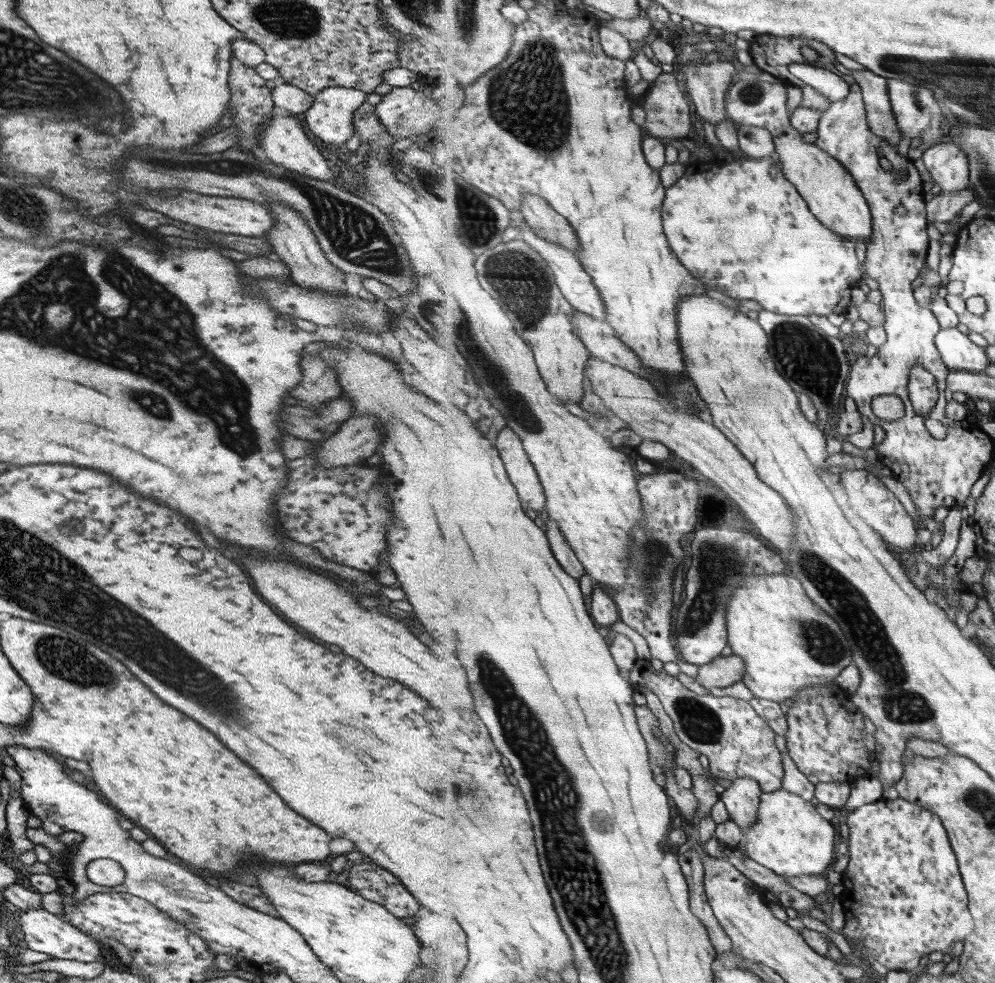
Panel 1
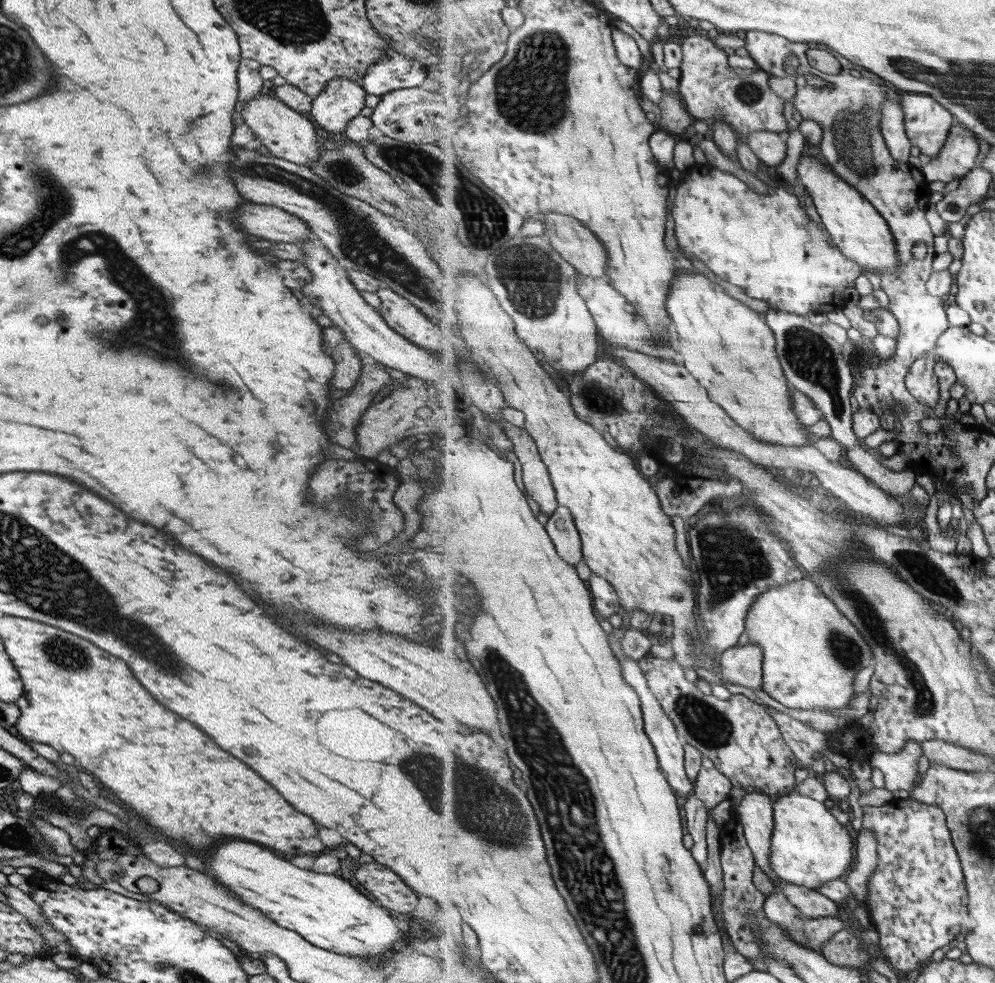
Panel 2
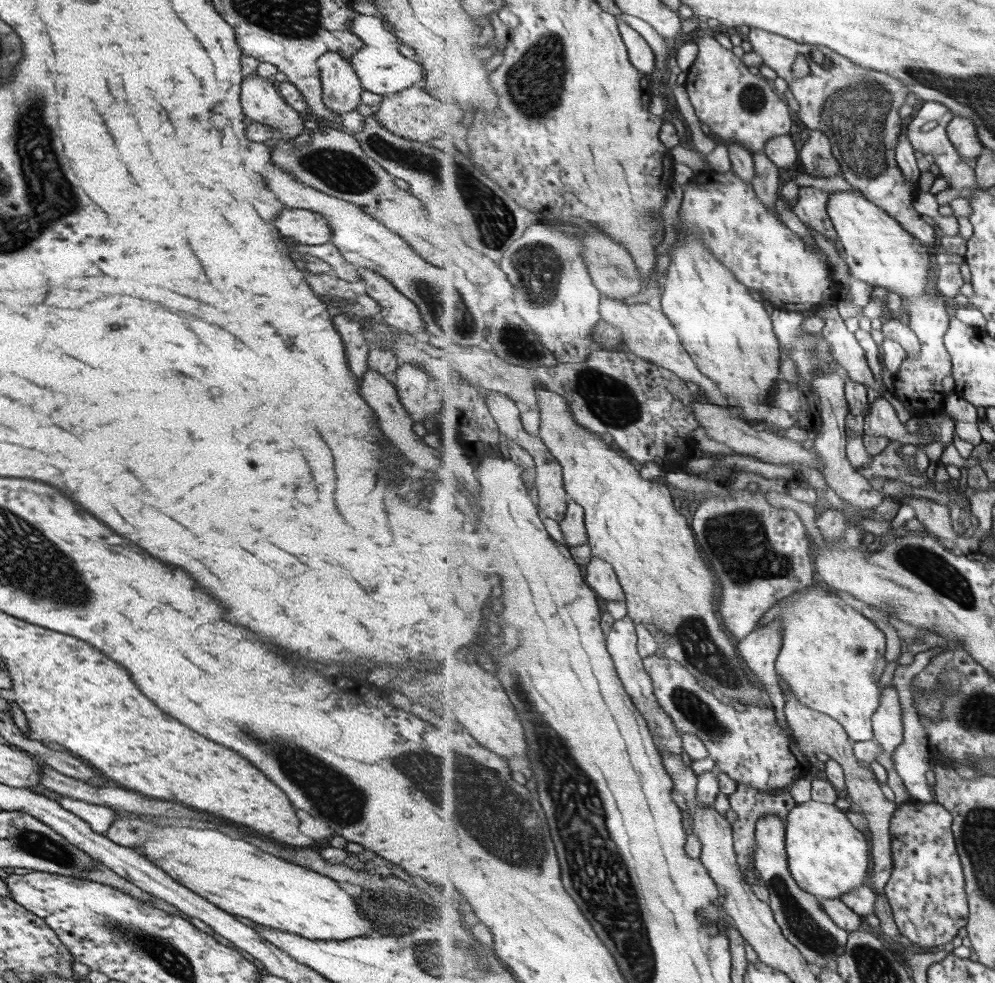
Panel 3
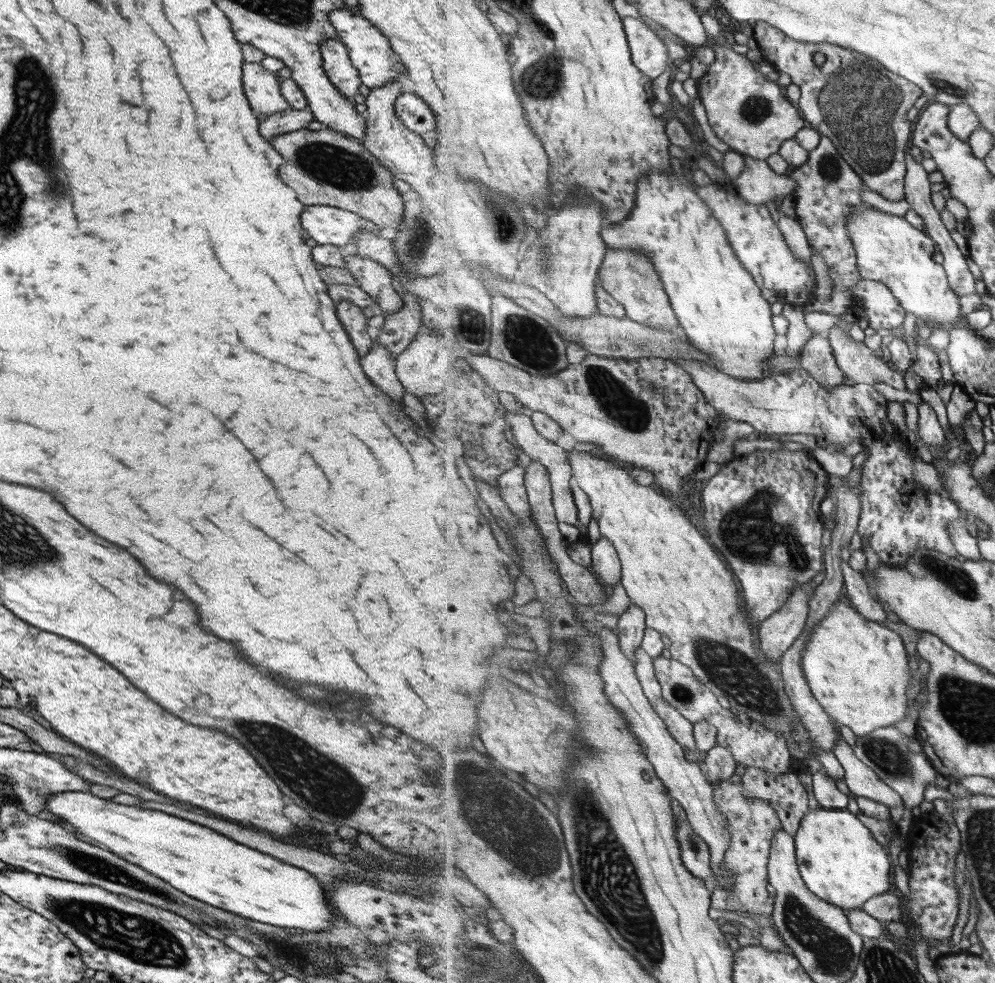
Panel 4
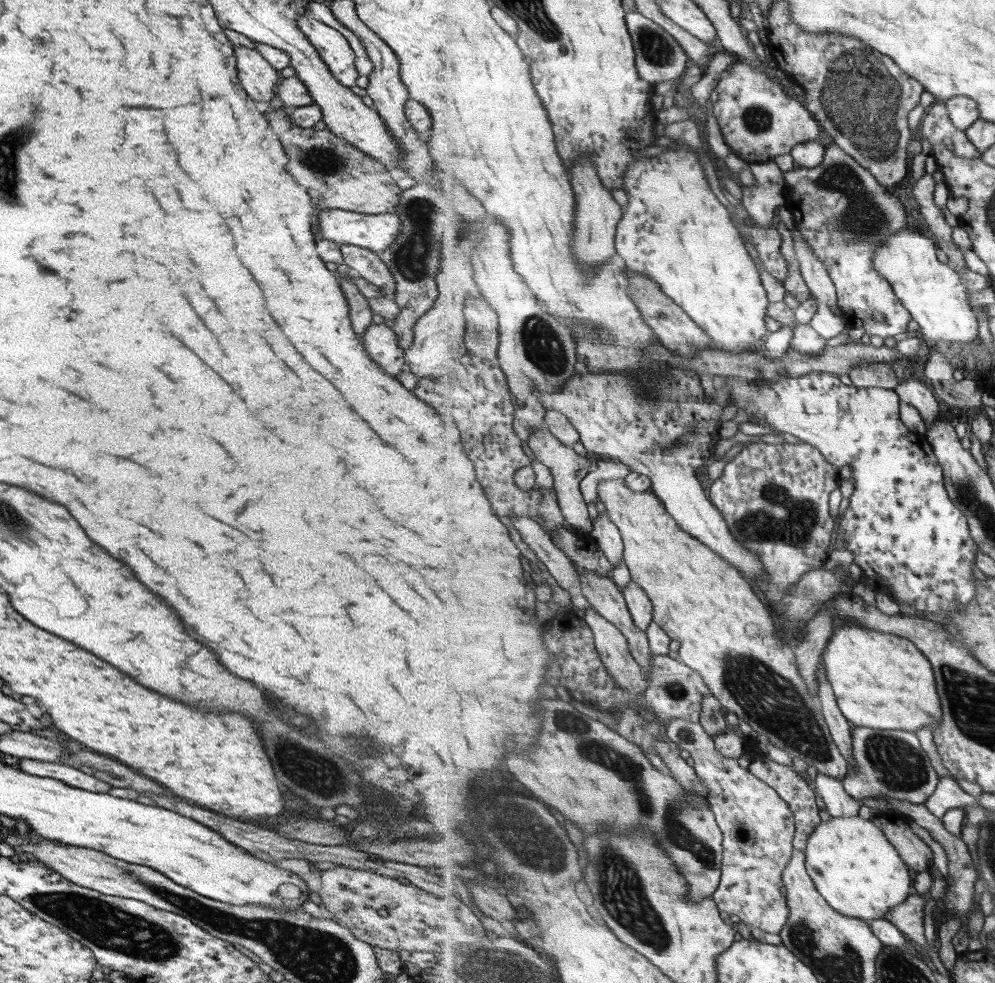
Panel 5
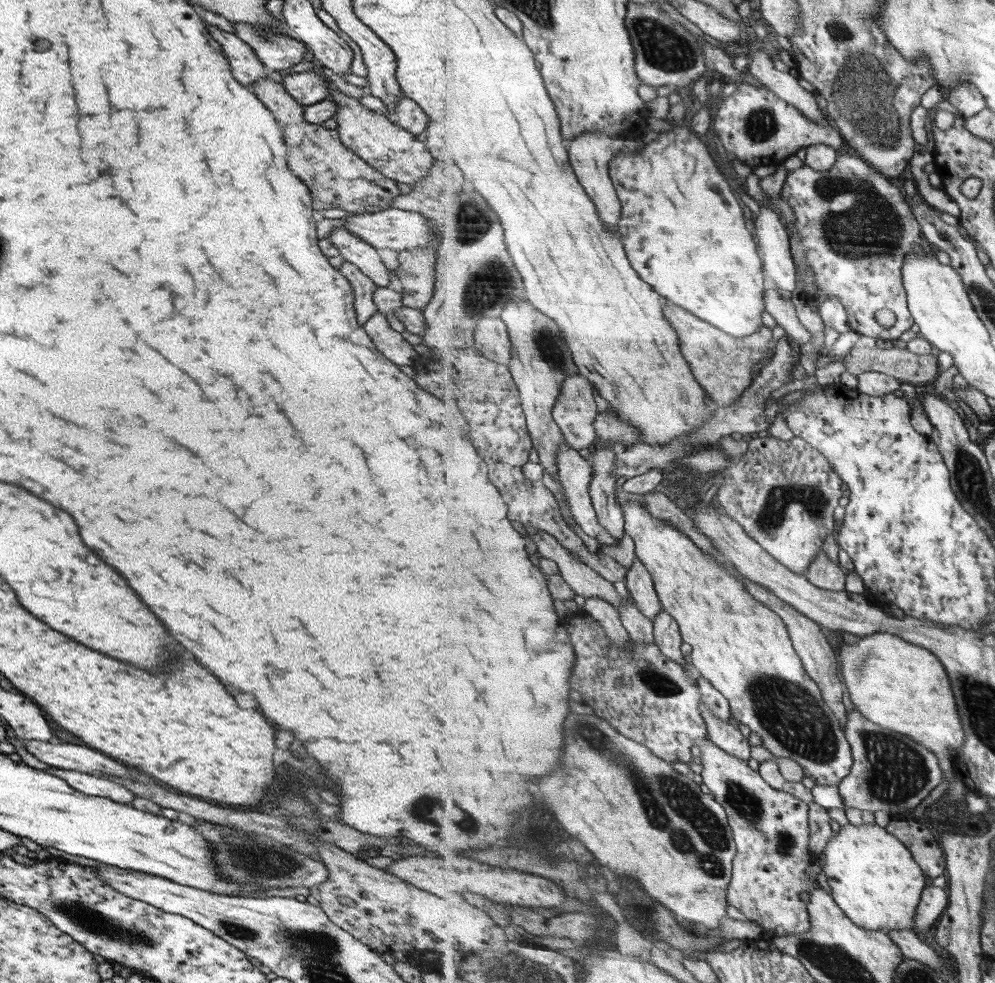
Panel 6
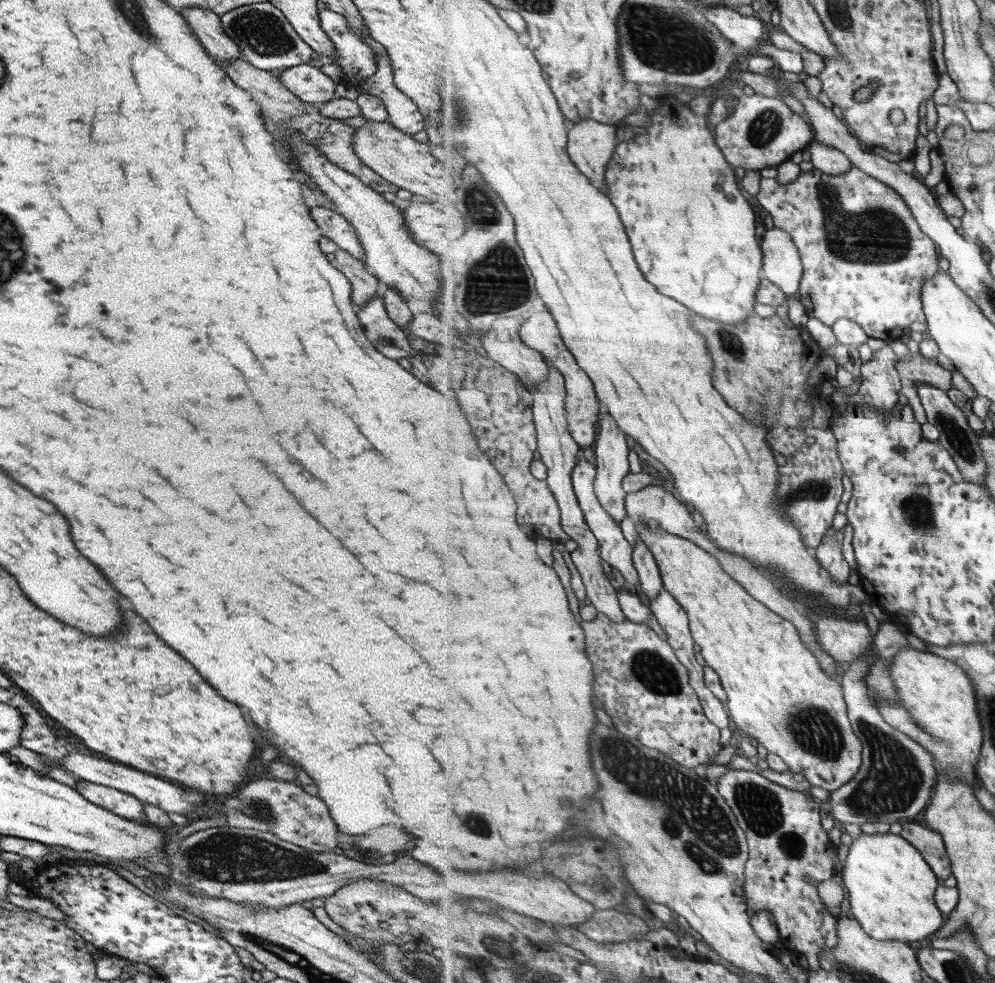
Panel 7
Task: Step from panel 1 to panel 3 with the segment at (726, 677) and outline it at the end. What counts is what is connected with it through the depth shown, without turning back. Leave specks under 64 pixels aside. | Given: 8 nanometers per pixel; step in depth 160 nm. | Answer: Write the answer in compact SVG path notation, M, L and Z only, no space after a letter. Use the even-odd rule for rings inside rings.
M773 620L739 640L738 650L745 666L751 668L751 672L758 676L763 688L770 694L779 724L793 735L785 712L784 690L775 666L783 648L783 631L784 624Z

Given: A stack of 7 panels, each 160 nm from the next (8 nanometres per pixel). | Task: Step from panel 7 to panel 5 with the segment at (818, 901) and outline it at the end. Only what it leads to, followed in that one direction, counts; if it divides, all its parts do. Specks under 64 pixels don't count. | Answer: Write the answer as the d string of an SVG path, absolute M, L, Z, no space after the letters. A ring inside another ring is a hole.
M674 718L668 725L668 738L677 743L685 755L694 761L693 767L698 772L700 781L708 788L708 803L718 818L724 841L724 859L722 882L712 896L720 910L735 914L743 923L750 924L771 934L781 934L783 927L790 920L790 906L785 893L784 872L795 852L794 838L797 821L791 806L770 784L763 782L750 768L743 768L736 758L723 756L716 747L714 737L699 722L689 722Z

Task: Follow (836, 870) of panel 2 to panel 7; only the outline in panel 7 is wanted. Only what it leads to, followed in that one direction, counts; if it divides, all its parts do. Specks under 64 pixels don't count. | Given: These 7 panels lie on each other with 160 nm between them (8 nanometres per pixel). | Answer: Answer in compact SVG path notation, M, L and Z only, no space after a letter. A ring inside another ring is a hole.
M864 834L842 849L847 854L841 869L848 890L850 911L877 940L911 942L932 939L945 916L935 895L941 879L923 853L900 834Z

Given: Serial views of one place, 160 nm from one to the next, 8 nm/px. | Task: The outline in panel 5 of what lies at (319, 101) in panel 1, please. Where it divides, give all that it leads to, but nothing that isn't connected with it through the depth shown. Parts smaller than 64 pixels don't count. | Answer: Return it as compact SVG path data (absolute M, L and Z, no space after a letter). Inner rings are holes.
M299 13L295 24L335 81L351 89L359 74L355 71L354 54L346 38L334 28L315 20L309 13Z

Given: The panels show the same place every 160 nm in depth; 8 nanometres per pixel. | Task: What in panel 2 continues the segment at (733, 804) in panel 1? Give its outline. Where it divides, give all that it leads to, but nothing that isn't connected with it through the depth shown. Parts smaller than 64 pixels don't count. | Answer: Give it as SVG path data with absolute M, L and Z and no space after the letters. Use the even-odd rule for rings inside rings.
M745 790L745 795L734 808L743 823L748 845L751 847L756 865L766 872L772 882L784 882L771 866L772 838L774 838L775 798L759 790Z

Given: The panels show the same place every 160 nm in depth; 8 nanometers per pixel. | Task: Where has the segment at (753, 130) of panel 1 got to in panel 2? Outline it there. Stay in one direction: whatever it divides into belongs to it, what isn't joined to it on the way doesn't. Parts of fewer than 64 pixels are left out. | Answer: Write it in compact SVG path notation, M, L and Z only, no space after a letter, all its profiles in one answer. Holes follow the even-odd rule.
M752 131L745 139L752 152L768 166L779 166L787 158L785 136L773 131Z

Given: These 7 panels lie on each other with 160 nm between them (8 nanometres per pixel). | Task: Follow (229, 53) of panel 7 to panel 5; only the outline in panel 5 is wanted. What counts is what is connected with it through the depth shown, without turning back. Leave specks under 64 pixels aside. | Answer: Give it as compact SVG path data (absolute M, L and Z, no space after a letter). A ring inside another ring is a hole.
M234 46L237 79L243 90L259 106L263 107L273 97L273 86L277 84L277 72L255 49Z

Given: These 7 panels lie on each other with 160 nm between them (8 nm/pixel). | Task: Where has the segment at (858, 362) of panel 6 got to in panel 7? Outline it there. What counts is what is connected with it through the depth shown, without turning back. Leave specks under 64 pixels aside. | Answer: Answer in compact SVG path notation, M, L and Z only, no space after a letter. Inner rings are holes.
M910 354L898 360L898 371L903 379L909 380L912 384L923 381L930 385L943 389L953 388L953 372L940 366L936 359L925 358L922 355Z

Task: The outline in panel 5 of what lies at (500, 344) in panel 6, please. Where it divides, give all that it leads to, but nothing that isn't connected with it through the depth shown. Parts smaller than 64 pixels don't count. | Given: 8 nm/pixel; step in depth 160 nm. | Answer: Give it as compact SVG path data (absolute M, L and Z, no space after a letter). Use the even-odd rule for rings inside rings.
M468 296L464 311L469 352L487 360L497 359L500 347L497 312L481 296Z

